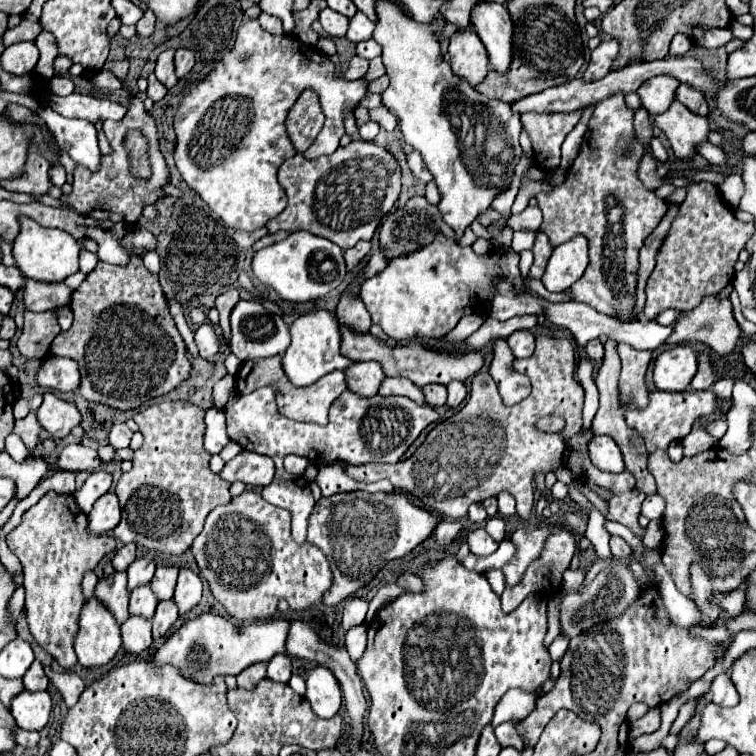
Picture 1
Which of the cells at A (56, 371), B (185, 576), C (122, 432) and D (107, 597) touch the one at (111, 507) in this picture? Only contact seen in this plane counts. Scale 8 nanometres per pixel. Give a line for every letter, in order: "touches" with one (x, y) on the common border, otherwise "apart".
A: apart
B: apart
C: apart
D: apart

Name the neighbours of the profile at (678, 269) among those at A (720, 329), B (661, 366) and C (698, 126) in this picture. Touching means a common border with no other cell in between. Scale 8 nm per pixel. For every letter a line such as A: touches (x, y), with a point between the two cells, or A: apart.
A: touches (699, 304)
B: apart
C: apart

